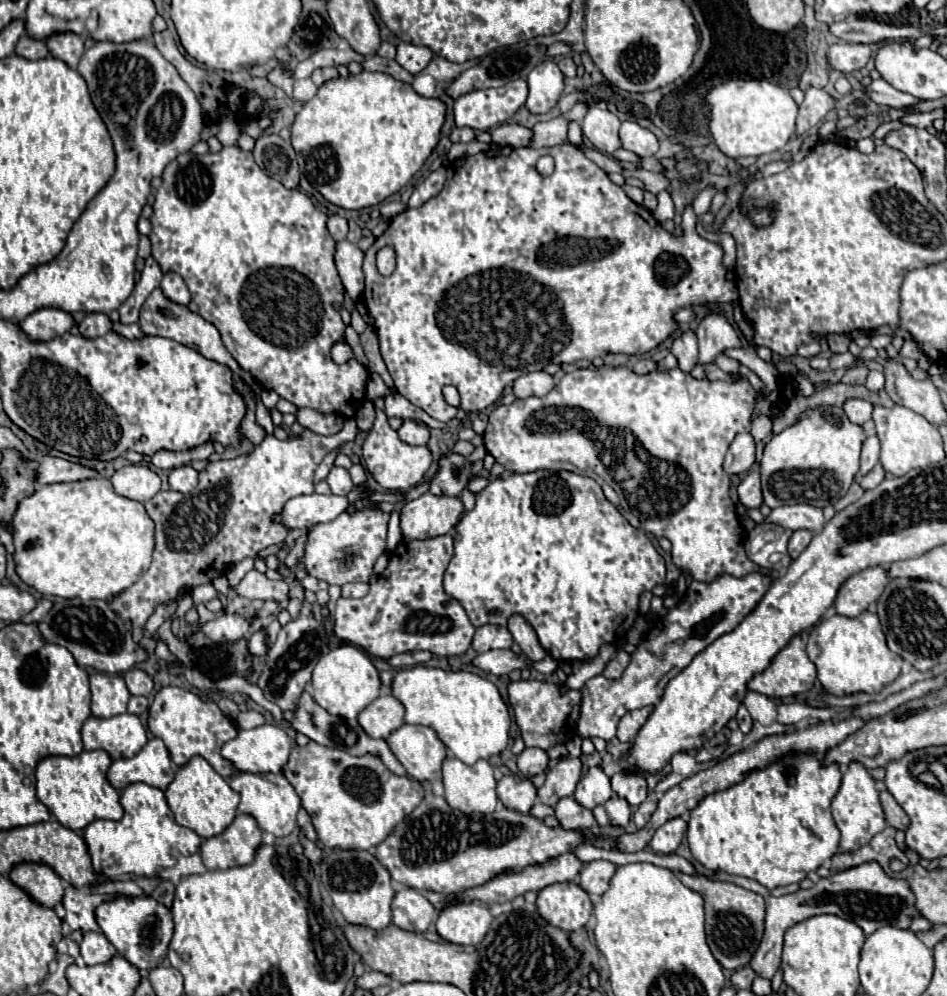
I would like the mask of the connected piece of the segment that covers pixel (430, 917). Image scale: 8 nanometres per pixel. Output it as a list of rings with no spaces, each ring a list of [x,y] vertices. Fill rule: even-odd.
[[[403,887],[395,893],[391,913],[393,923],[405,931],[427,931],[439,917],[439,911],[427,901],[427,897],[411,887]]]

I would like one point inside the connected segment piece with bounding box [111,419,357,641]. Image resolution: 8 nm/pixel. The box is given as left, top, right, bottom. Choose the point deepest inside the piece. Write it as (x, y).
(225, 518)

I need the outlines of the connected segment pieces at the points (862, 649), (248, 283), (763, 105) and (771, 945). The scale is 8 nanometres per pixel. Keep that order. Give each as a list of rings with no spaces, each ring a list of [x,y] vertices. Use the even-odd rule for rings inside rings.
[[[863,611],[855,619],[833,615],[813,627],[809,635],[809,655],[817,667],[817,679],[831,695],[843,697],[853,693],[879,693],[901,673],[903,659],[889,651],[881,623],[875,613]]]
[[[237,145],[223,147],[219,153],[207,153],[207,155],[183,153],[175,161],[171,161],[163,171],[163,185],[159,187],[155,195],[151,225],[153,229],[149,233],[149,239],[153,247],[153,259],[157,259],[163,273],[175,271],[185,279],[191,291],[191,299],[199,305],[199,315],[217,327],[225,349],[233,355],[233,359],[241,365],[241,369],[249,371],[263,389],[273,389],[275,393],[279,393],[279,397],[295,403],[297,407],[313,407],[321,413],[335,413],[341,417],[355,415],[357,411],[355,407],[359,407],[359,401],[365,397],[369,371],[363,365],[359,365],[355,359],[349,359],[343,365],[337,365],[331,359],[331,347],[335,345],[335,341],[341,341],[345,337],[345,323],[341,321],[341,315],[333,305],[333,301],[343,301],[345,289],[333,261],[335,239],[327,231],[327,215],[319,211],[305,193],[297,189],[285,189],[279,181],[275,181],[273,177],[267,177],[253,161],[253,153],[243,151]]]
[[[733,79],[707,89],[703,103],[709,105],[709,133],[727,157],[759,157],[779,151],[795,133],[797,103],[789,91],[765,79]]]
[[[863,863],[851,869],[845,869],[841,873],[829,875],[825,879],[819,879],[811,889],[799,889],[793,895],[781,895],[781,897],[773,897],[771,891],[763,885],[759,885],[753,879],[745,879],[745,877],[733,877],[733,875],[725,875],[725,873],[717,873],[713,879],[721,879],[721,881],[731,881],[735,885],[741,885],[743,889],[755,891],[759,893],[765,903],[767,903],[767,915],[765,915],[765,935],[761,939],[759,949],[755,951],[753,959],[751,959],[751,969],[763,977],[763,979],[773,979],[775,971],[781,965],[781,947],[783,947],[783,935],[789,927],[793,927],[799,921],[805,921],[809,917],[815,915],[823,915],[823,913],[831,913],[837,915],[841,919],[853,921],[857,923],[865,935],[885,927],[885,925],[893,925],[893,927],[901,927],[901,929],[909,929],[911,925],[911,917],[917,915],[917,909],[913,907],[915,899],[913,893],[909,891],[909,885],[901,879],[893,879],[889,877],[879,863]]]

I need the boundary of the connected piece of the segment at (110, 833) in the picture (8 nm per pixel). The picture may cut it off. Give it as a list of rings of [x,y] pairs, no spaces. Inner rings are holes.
[[[131,783],[123,789],[119,801],[125,811],[119,821],[93,821],[83,829],[83,839],[97,875],[109,879],[155,877],[163,869],[173,867],[181,856],[199,851],[201,837],[173,821],[161,789],[147,783]]]

